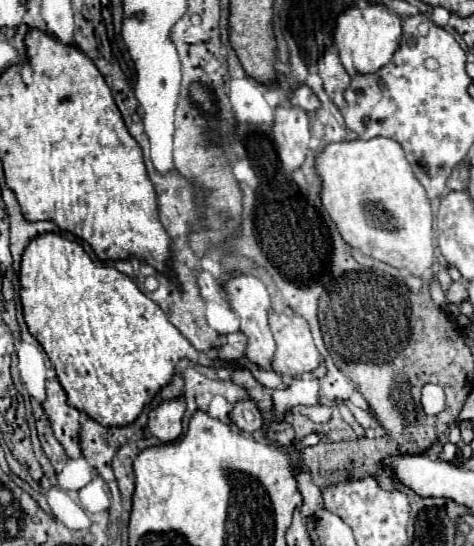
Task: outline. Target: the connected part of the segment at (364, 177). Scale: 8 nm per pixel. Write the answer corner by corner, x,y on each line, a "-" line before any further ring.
389,138
353,140
329,144
317,158
317,172
323,178
321,200
329,216
337,224
343,240
395,268
407,268
413,276
423,276
433,268
433,212
425,188
417,182
401,146

